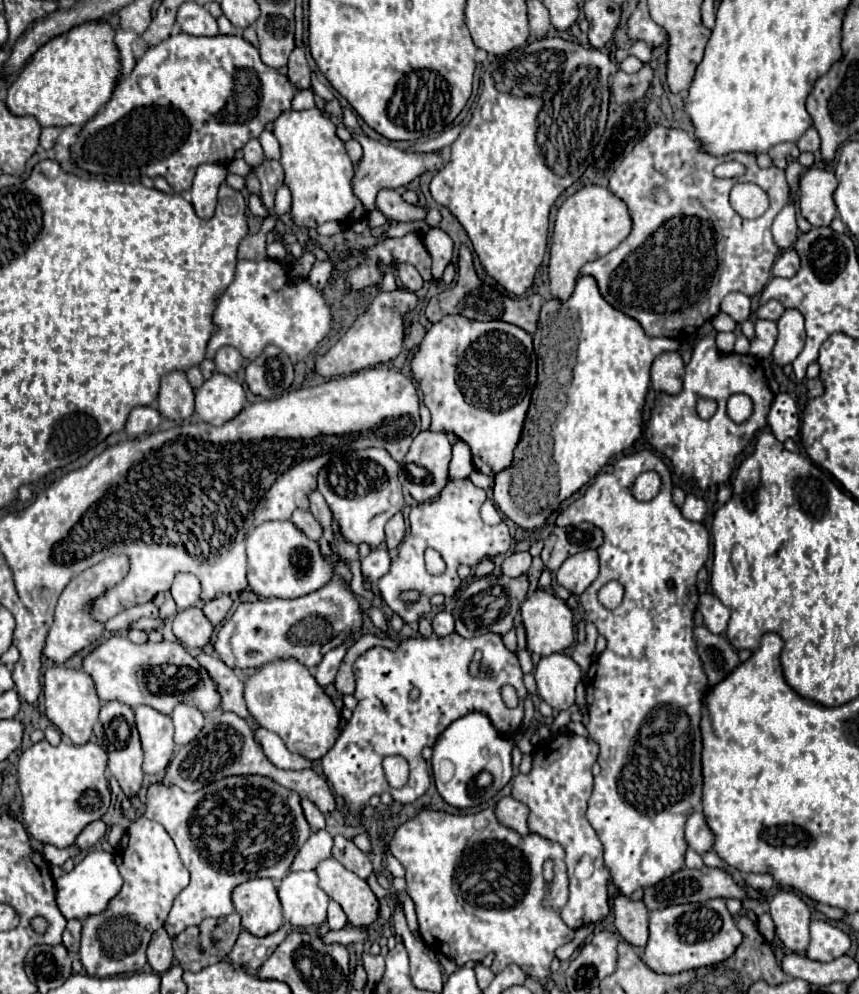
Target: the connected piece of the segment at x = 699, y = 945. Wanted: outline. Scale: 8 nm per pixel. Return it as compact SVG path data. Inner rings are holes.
M715 898L705 904L677 904L651 912L649 942L641 960L657 974L677 974L727 960L741 944L741 938L743 936L737 930L723 898Z

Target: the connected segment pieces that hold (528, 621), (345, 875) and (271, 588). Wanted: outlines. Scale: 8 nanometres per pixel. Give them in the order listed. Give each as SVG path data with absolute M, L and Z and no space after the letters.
M535 590L521 604L521 622L527 632L527 648L537 656L551 656L555 652L563 652L575 640L575 618L573 610L555 594L545 590Z
M335 858L323 860L317 866L317 874L319 886L341 904L351 926L369 928L377 922L381 906L367 880L361 880L353 872L345 870Z
M263 522L247 536L247 580L259 596L297 598L323 588L333 576L333 568L323 560L319 544L309 540L293 522Z

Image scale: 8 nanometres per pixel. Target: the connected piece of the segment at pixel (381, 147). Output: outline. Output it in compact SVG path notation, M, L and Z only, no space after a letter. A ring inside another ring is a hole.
M352 134L353 138L359 140L359 144L363 146L363 158L359 160L359 164L355 166L355 174L353 174L353 194L361 200L365 212L367 212L367 218L369 214L377 208L375 200L377 200L377 194L383 190L383 188L389 188L389 190L395 190L395 188L401 188L405 184L409 184L415 176L427 172L427 170L435 170L443 164L443 158L441 158L441 152L427 152L427 154L419 154L419 152L403 152L391 144L381 144L377 140L371 140L363 134Z

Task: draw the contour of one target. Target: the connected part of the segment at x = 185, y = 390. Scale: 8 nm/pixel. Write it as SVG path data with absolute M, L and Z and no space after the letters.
M173 370L161 378L157 408L165 418L187 420L193 414L193 404L195 396L185 370Z

